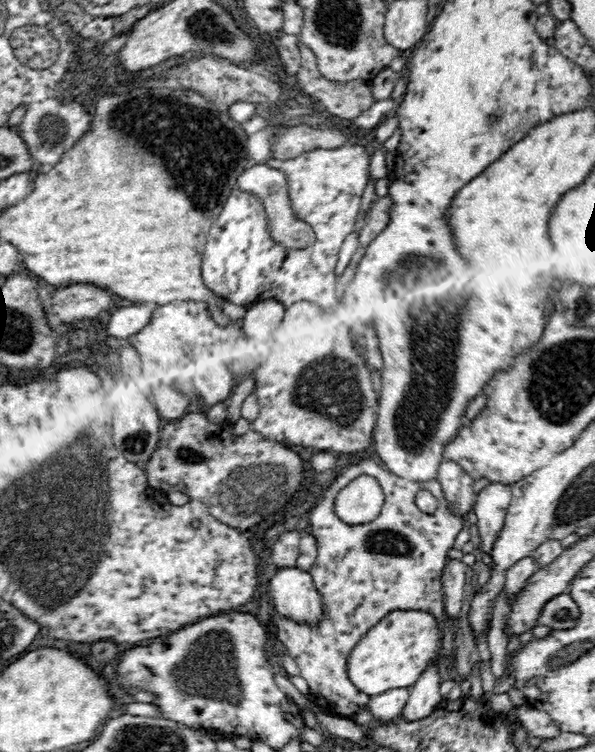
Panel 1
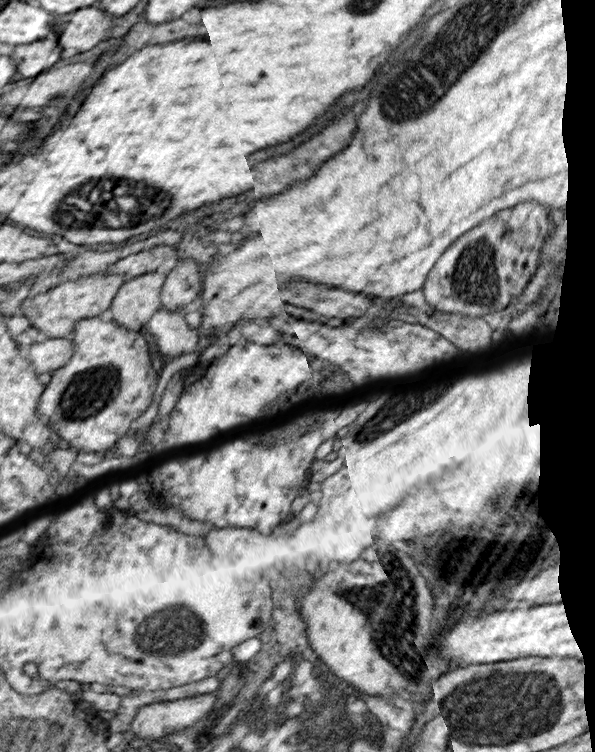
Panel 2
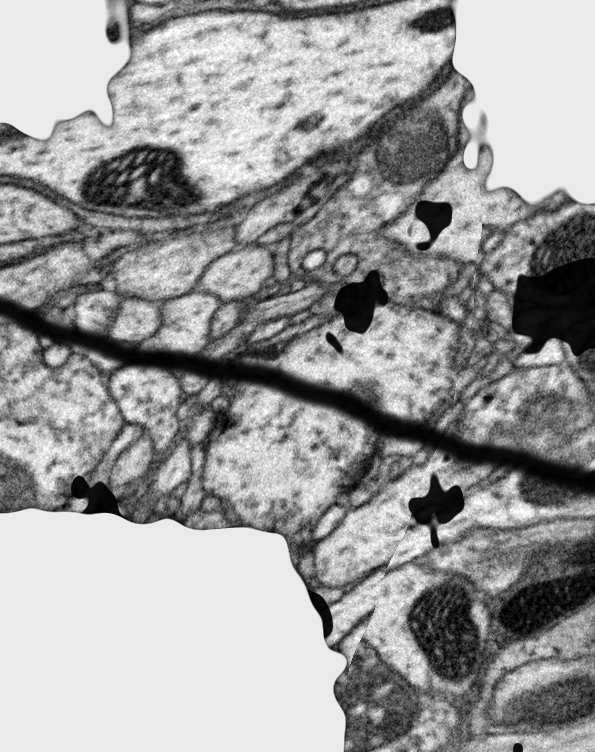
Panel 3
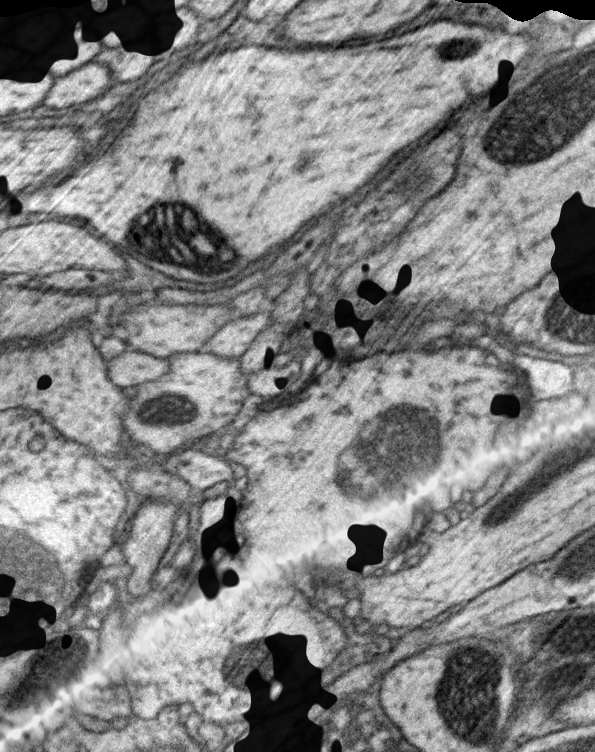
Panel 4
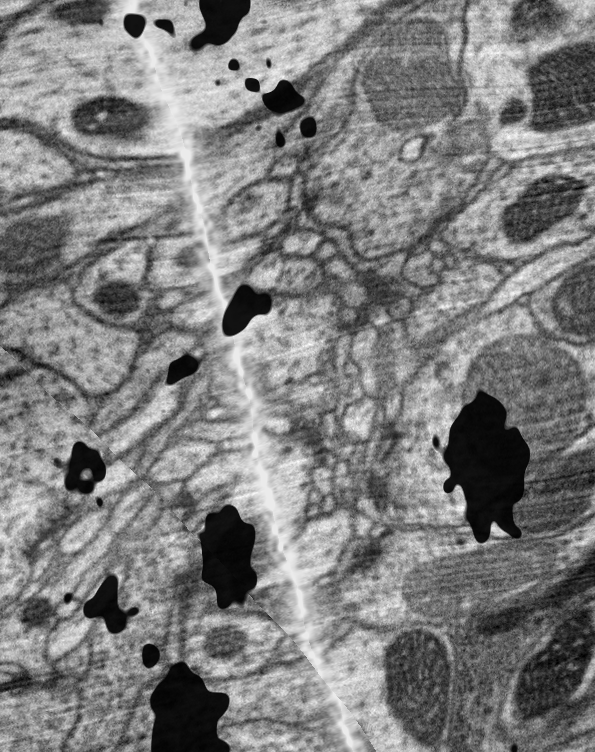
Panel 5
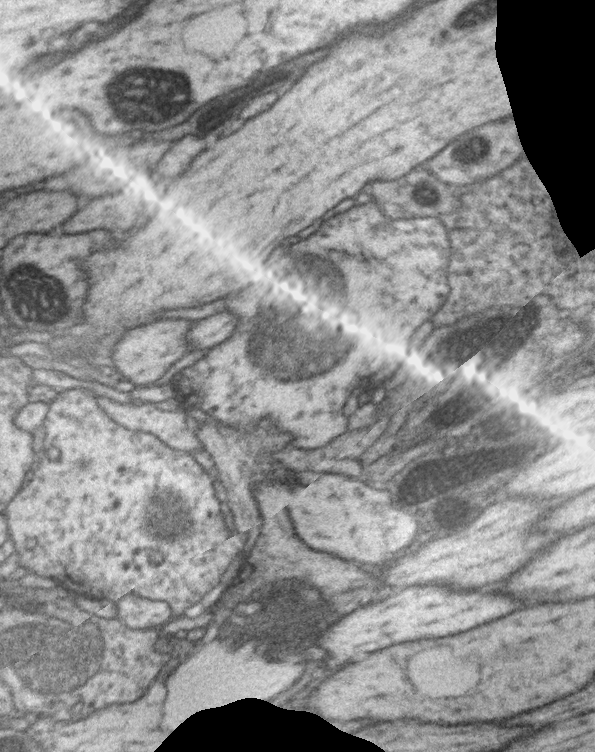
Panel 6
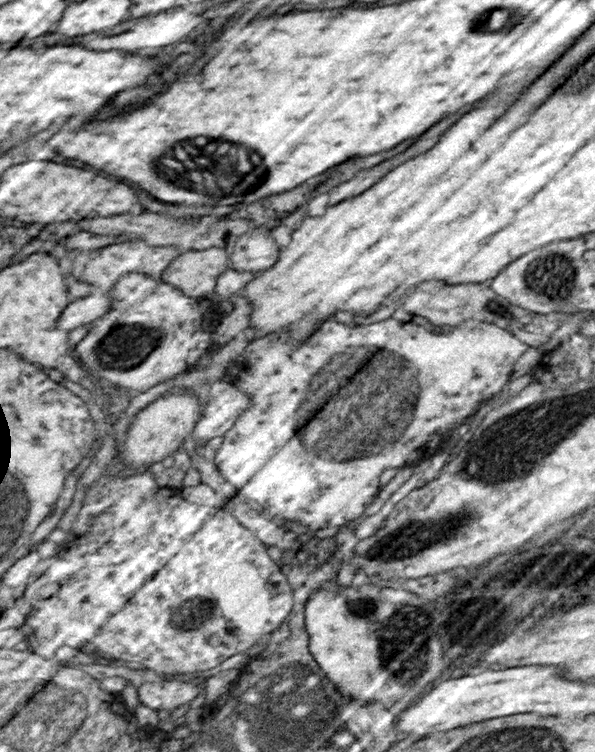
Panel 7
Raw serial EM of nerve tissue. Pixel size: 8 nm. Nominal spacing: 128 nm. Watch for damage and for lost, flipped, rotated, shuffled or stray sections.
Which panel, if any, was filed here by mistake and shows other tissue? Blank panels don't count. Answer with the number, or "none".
1

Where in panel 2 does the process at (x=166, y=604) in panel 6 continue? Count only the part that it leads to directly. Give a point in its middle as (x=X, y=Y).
(x=155, y=722)

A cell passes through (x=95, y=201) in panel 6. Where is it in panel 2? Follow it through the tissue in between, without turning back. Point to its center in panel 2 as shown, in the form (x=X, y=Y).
(x=136, y=303)

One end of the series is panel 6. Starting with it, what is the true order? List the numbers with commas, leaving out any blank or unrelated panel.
6, 7, 2, 4, 3, 5

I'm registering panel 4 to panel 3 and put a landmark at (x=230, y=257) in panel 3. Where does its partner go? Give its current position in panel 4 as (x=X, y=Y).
(x=247, y=315)

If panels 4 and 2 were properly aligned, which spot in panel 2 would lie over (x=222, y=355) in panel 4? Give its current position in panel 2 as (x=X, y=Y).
(x=139, y=309)

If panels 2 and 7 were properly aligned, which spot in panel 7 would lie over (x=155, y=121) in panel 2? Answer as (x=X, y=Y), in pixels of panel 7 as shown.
(x=247, y=87)

